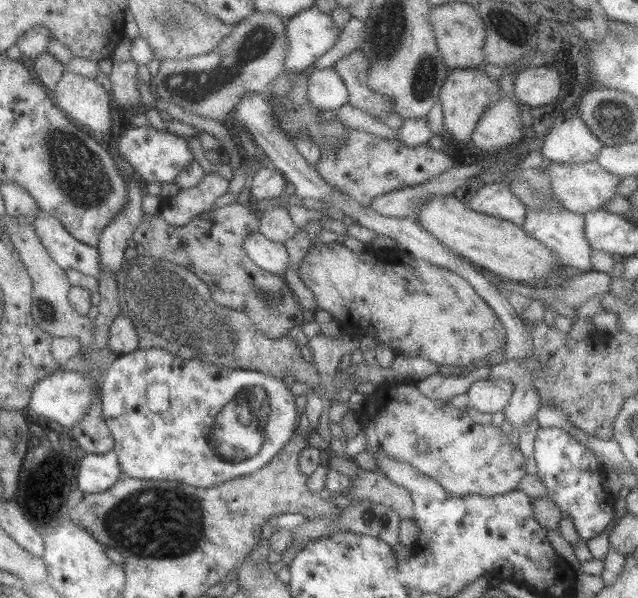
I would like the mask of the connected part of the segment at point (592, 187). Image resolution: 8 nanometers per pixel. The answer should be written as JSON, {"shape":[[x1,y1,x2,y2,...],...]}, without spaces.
{"shape":[[542,159,538,168,542,168,550,176,552,193,563,205,563,209,578,215,605,209,602,205,617,195,615,189,621,182,620,176,604,171,595,161,580,164,560,164]]}

